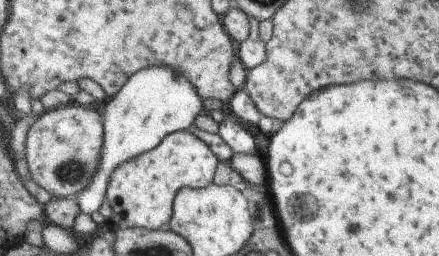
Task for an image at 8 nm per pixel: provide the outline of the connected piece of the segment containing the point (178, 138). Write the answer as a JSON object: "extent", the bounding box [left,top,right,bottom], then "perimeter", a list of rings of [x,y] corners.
{"extent":[105,130,220,230],"perimeter":[[[179,130],[167,136],[155,149],[122,163],[112,173],[105,195],[111,207],[109,221],[116,229],[147,228],[158,230],[174,215],[175,196],[181,188],[204,188],[214,183],[220,159],[197,134]]]}

